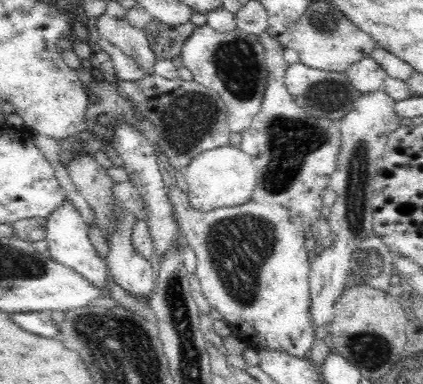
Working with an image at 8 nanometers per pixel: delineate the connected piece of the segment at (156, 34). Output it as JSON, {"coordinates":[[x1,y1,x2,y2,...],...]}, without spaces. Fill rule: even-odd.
{"coordinates":[[154,19,144,27,144,30,156,58,171,60,174,56,180,56,185,42,195,28,196,25,191,21,172,26]]}

